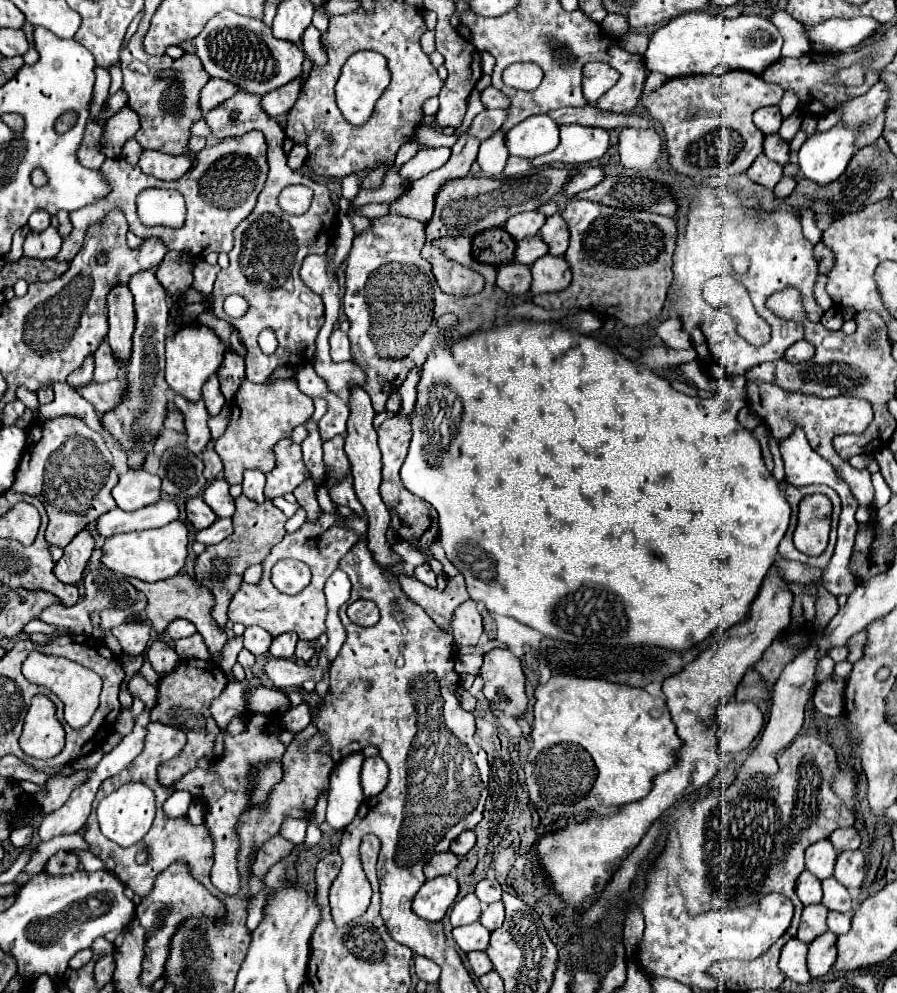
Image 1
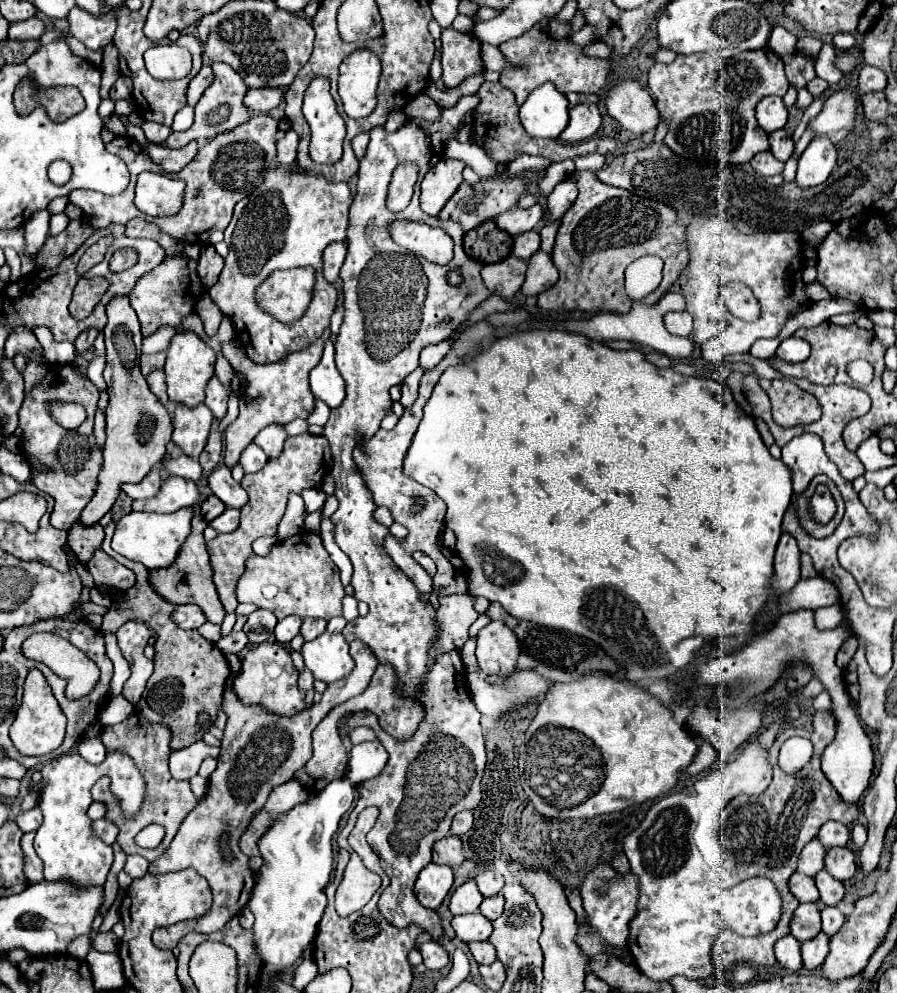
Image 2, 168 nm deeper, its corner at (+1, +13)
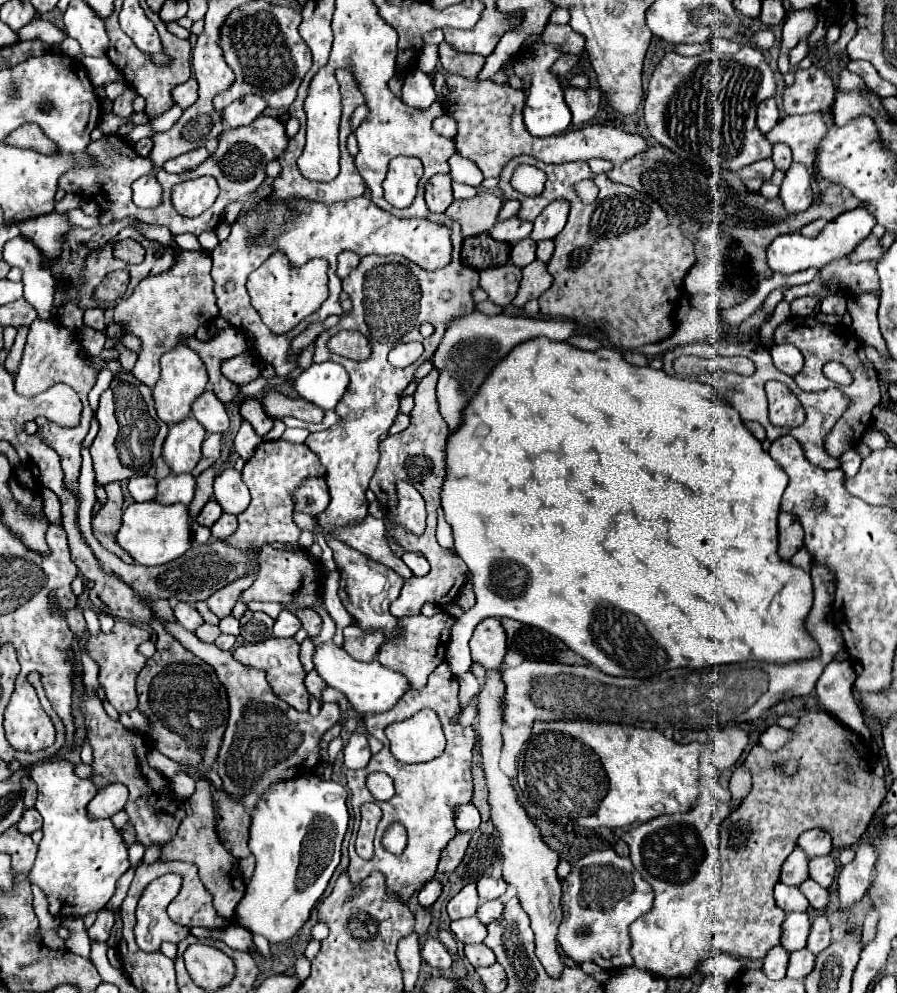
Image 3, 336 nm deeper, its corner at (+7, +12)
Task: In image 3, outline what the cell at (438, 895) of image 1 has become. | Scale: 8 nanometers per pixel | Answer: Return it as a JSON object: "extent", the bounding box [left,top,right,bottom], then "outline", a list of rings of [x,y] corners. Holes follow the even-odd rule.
{"extent":[419,879,443,907],"outline":[[[429,879],[429,881],[421,887],[421,891],[419,891],[419,903],[421,903],[423,907],[431,907],[431,905],[439,899],[441,891],[443,891],[443,885],[441,885],[437,879]]]}

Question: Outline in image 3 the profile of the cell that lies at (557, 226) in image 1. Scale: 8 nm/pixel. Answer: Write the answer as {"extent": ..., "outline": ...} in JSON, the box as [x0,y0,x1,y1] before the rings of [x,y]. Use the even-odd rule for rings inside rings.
{"extent":[537,241,553,263],"outline":[[[537,241],[537,259],[547,263],[553,255],[553,241]]]}

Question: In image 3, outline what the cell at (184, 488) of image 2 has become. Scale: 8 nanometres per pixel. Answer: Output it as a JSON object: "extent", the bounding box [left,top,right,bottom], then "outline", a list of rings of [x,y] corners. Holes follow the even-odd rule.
{"extent":[153,473,195,505],"outline":[[[169,473],[165,479],[159,481],[157,485],[157,497],[153,499],[155,503],[161,505],[173,505],[173,503],[183,503],[189,505],[193,501],[195,493],[195,479],[191,473]]]}

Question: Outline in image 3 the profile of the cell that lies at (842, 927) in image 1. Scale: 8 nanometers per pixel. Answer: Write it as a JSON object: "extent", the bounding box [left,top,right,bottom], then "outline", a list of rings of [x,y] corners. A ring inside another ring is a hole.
{"extent":[807,915,831,955],"outline":[[[819,915],[813,925],[811,925],[811,933],[809,933],[809,941],[807,941],[807,947],[819,955],[825,947],[831,945],[831,923],[825,915]]]}

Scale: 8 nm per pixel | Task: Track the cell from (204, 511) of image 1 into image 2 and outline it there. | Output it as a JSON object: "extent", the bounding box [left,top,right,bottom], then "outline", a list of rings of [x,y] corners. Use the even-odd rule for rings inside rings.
{"extent":[201,496,225,522],"outline":[[[209,496],[209,498],[201,504],[201,512],[203,512],[203,518],[205,518],[207,522],[211,522],[211,520],[215,520],[217,516],[221,516],[221,514],[225,512],[225,504],[223,504],[219,498]]]}

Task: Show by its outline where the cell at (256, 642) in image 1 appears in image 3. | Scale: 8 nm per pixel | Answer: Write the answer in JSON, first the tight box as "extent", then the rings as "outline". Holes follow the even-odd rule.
{"extent":[239,611,273,643],"outline":[[[245,611],[239,621],[241,621],[241,639],[247,643],[259,643],[259,641],[273,637],[271,633],[273,619],[265,613]]]}

